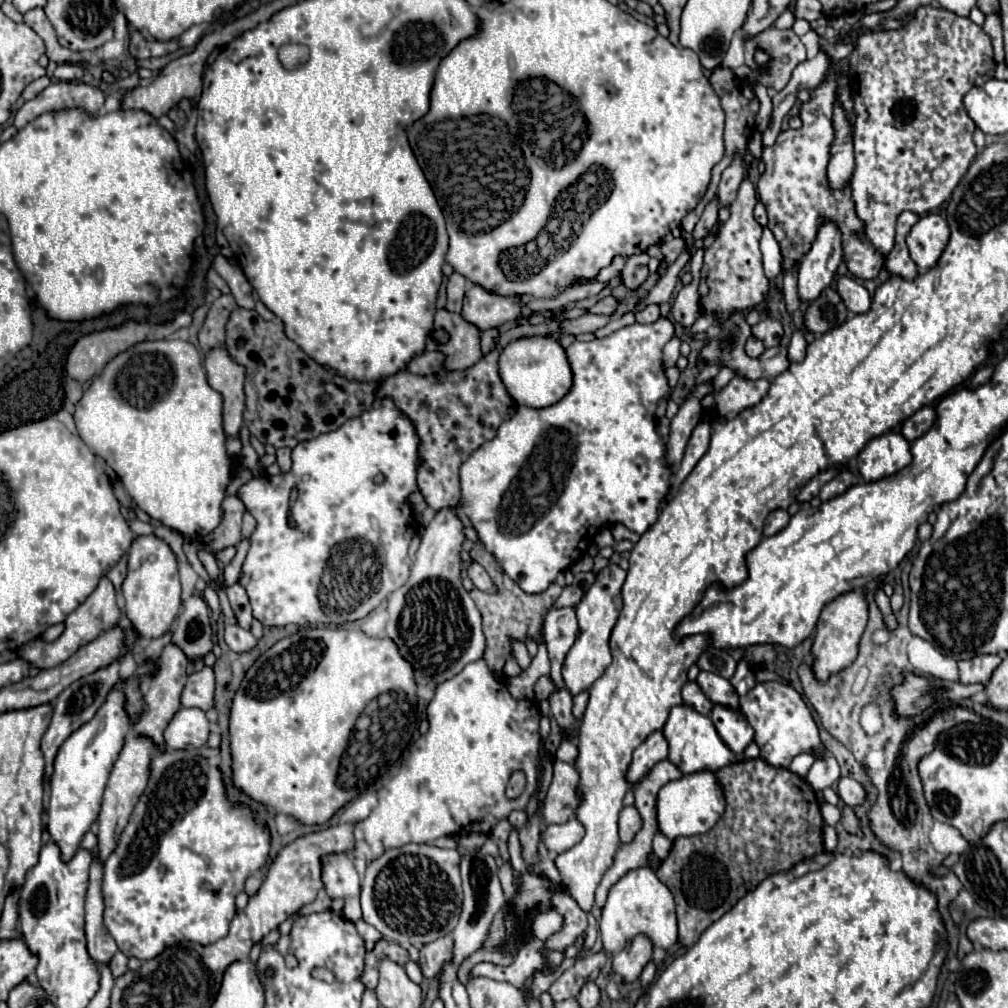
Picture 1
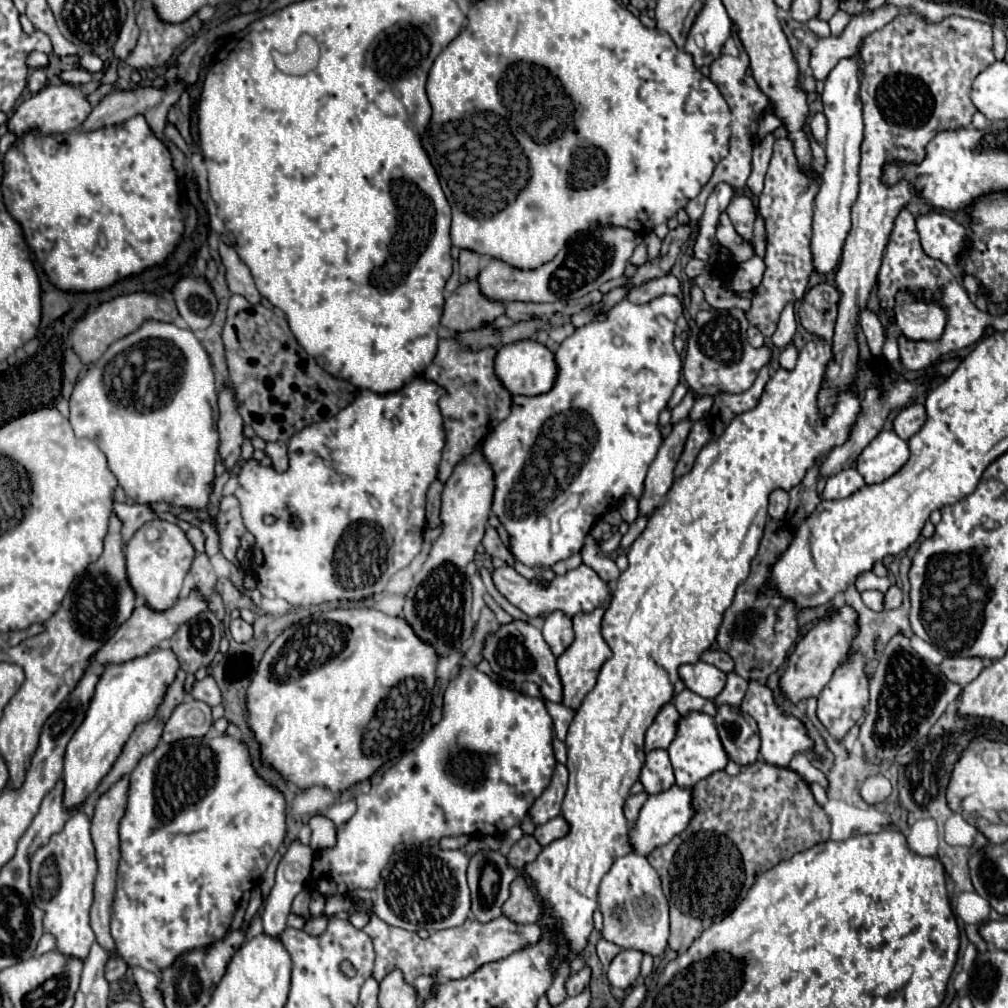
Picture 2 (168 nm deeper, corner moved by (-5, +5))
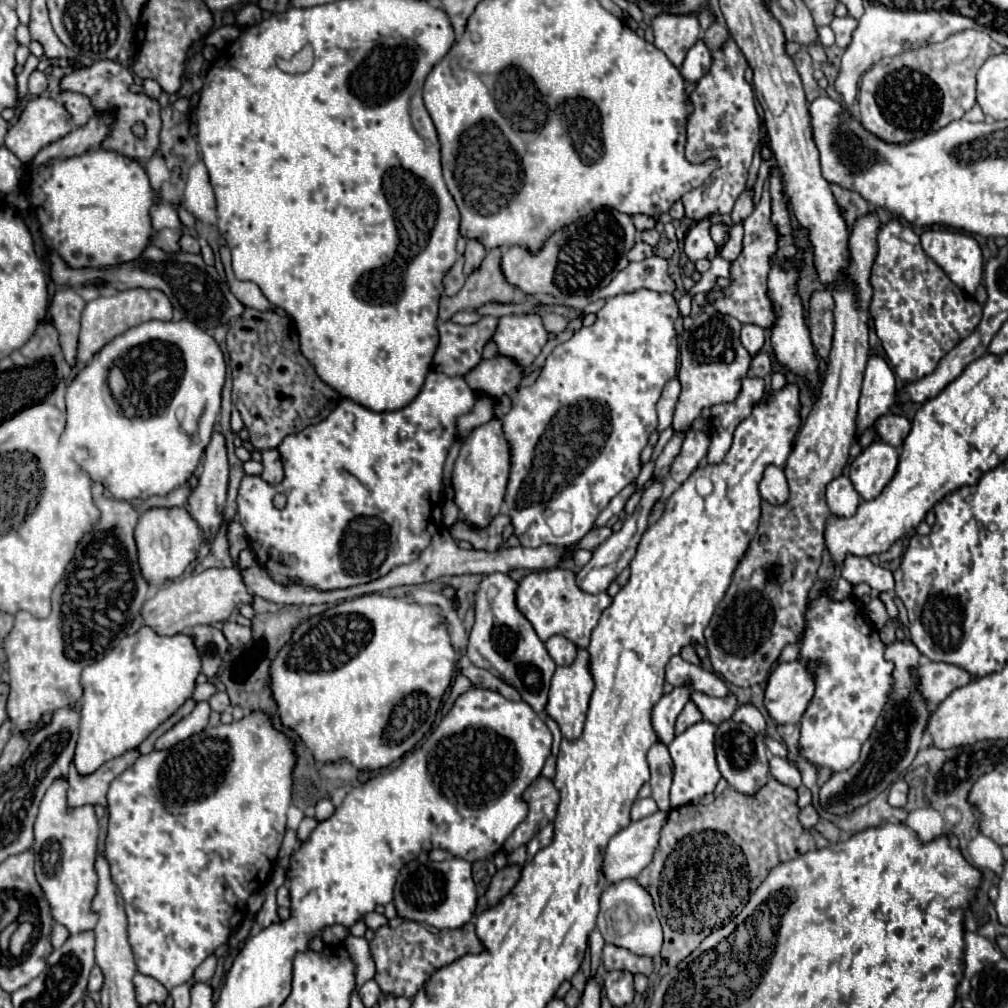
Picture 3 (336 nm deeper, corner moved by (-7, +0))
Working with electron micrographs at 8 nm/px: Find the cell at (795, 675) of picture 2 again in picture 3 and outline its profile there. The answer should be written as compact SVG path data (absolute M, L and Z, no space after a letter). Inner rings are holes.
M797 658L795 662L779 664L771 672L767 688L765 688L765 708L769 710L771 718L777 724L795 724L805 714L813 694L815 694L815 674L811 672L811 662Z

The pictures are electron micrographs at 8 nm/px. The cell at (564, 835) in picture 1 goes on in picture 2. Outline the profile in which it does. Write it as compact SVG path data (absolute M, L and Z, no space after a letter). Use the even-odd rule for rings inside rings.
M559 815L559 817L547 821L545 825L539 825L539 827L533 831L533 837L537 839L539 845L549 845L551 841L567 835L567 831L569 831L569 827L567 827L565 819Z

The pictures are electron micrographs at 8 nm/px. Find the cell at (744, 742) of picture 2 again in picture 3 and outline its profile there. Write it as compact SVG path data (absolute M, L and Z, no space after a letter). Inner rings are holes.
M735 720L721 722L715 732L715 750L717 750L717 764L721 768L721 776L737 792L755 794L769 780L769 760L767 760L765 742L747 724Z

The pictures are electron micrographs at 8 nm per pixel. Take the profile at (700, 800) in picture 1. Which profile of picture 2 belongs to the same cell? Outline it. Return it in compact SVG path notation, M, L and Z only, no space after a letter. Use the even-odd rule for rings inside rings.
M673 785L669 791L663 791L659 795L651 795L645 801L645 805L641 807L637 821L629 825L629 843L631 843L633 853L649 855L655 847L669 843L675 835L679 835L689 825L691 817L693 817L691 789L679 789L677 785Z

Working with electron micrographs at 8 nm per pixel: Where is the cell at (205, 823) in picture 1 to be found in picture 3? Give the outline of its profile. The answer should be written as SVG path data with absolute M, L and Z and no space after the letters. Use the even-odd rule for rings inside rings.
M253 712L247 718L231 724L221 724L217 728L207 726L203 732L175 744L171 750L153 750L149 754L143 754L137 758L133 766L129 766L121 776L117 776L109 788L109 830L105 840L105 856L111 864L111 878L121 890L121 896L125 900L125 914L127 914L127 936L129 944L135 956L137 970L145 976L155 978L161 982L167 990L185 984L193 978L193 970L211 956L221 944L227 942L231 934L231 918L237 914L237 910L247 910L245 902L247 898L263 886L267 876L271 874L277 852L281 848L281 840L285 834L285 818L287 810L291 806L291 772L295 766L295 756L291 752L289 740L277 732L269 718L261 712Z

